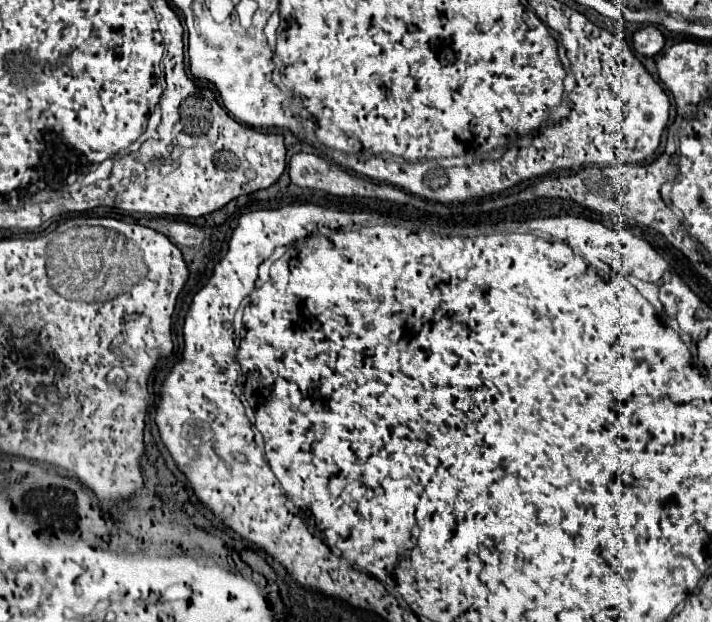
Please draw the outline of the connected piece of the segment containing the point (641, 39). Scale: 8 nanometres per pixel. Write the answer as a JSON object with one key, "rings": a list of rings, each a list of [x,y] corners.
{"rings":[[[648,25],[634,33],[634,49],[644,57],[654,57],[664,49],[664,35],[658,27]]]}

